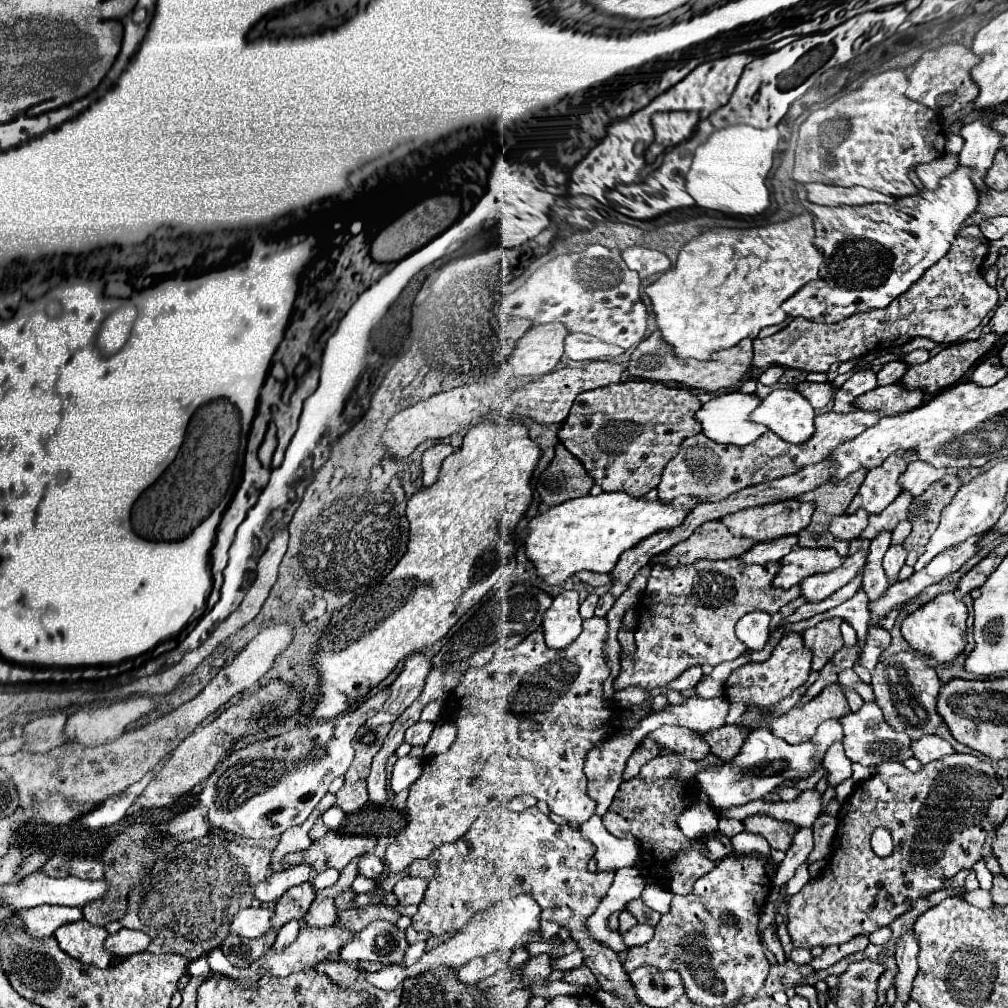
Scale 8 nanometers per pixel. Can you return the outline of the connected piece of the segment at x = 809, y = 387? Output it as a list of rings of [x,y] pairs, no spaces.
[[[804,381],[796,387],[796,391],[800,395],[804,395],[812,403],[814,409],[822,409],[830,403],[836,387],[832,383],[808,383],[808,381]]]

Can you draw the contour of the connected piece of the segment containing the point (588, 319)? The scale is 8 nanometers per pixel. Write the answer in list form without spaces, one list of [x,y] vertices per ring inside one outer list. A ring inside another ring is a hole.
[[[588,245],[580,253],[568,253],[548,261],[536,273],[532,273],[530,279],[520,289],[506,295],[504,303],[508,305],[510,315],[526,317],[534,325],[558,321],[558,323],[564,323],[570,333],[588,333],[612,345],[620,345],[622,349],[630,349],[638,345],[648,327],[648,313],[640,299],[638,273],[628,269],[628,265],[620,257],[620,251],[612,251],[604,245]]]

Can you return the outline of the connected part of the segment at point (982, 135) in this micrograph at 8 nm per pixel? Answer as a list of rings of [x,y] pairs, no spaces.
[[[990,119],[974,121],[966,127],[962,127],[960,135],[964,139],[964,149],[960,151],[960,165],[972,169],[970,179],[974,187],[982,193],[988,191],[986,183],[982,181],[986,171],[992,165],[992,157],[1000,149],[1000,135],[990,127]]]

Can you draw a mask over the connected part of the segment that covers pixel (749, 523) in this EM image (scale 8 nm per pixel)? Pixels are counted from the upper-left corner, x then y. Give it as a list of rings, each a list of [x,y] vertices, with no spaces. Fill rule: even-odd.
[[[786,499],[732,513],[730,517],[724,517],[724,525],[728,525],[732,533],[740,533],[762,543],[800,533],[808,525],[812,513],[814,501]]]

